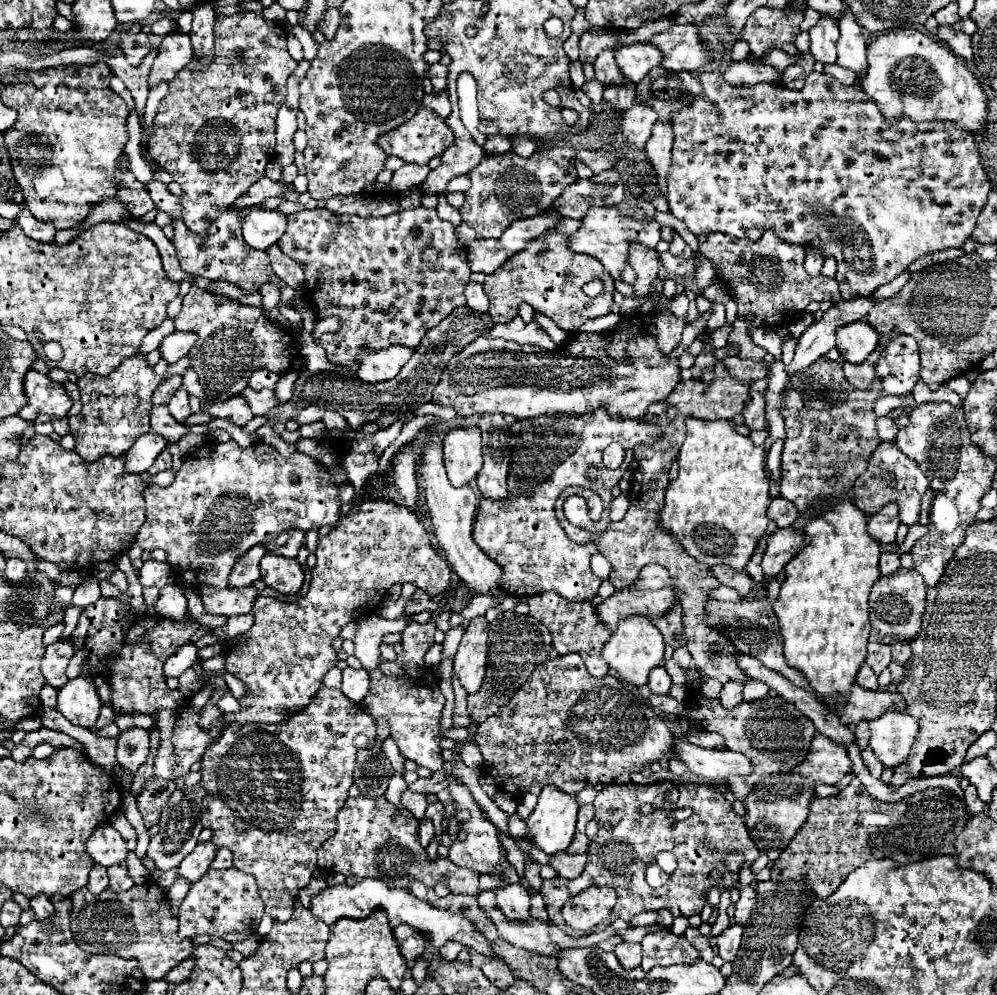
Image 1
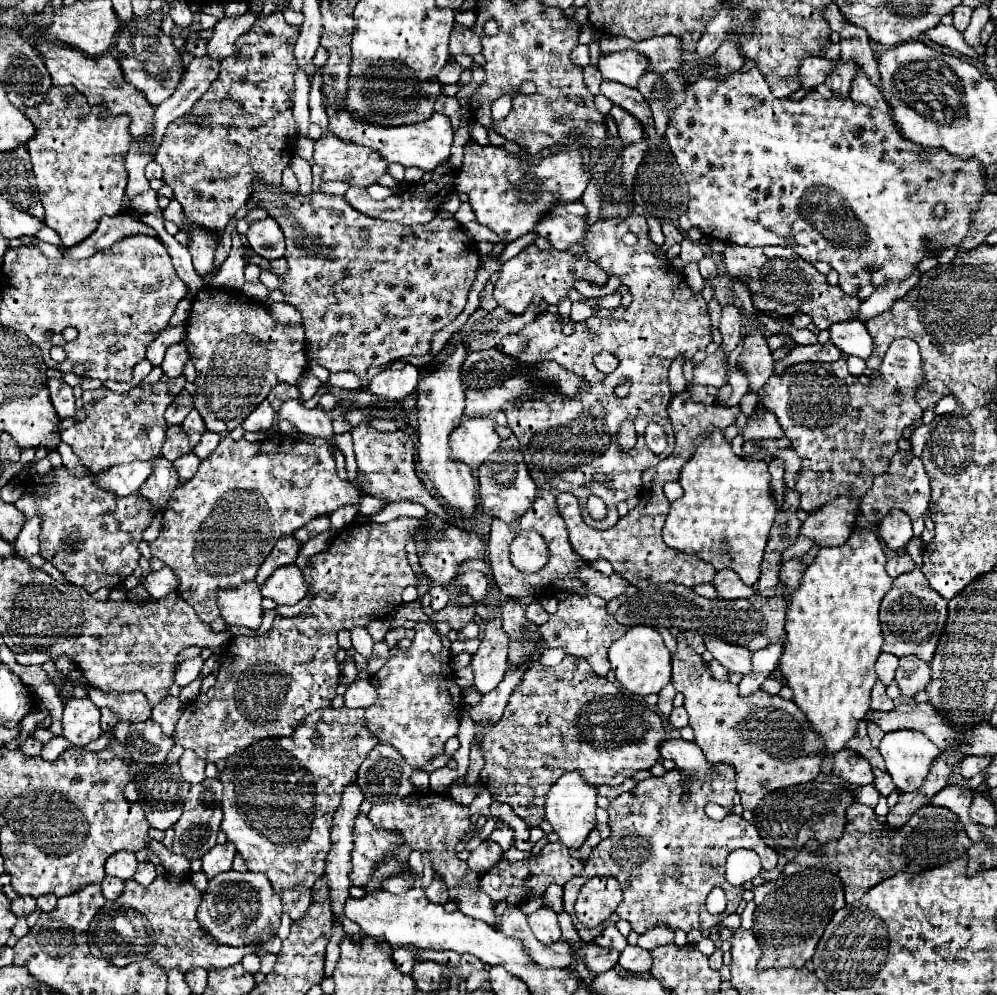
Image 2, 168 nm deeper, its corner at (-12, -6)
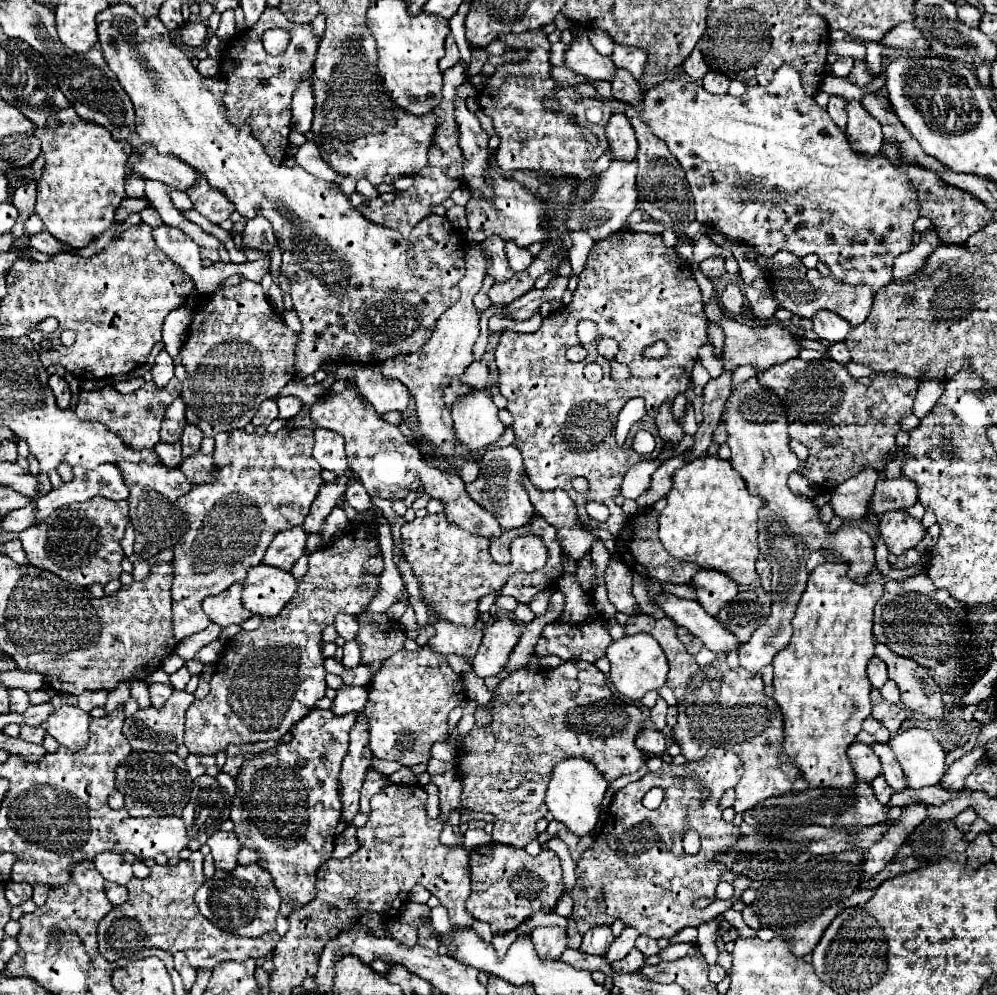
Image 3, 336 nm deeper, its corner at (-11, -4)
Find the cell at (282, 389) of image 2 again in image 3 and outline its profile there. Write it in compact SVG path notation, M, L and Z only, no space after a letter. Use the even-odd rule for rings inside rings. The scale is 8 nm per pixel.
M278 396L276 404L280 408L280 418L284 418L284 420L294 418L302 408L302 402L296 396Z

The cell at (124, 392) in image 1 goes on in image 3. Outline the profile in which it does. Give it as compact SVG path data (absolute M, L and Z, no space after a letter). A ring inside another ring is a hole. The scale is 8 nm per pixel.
M146 382L140 390L132 394L120 394L112 386L100 388L100 390L82 390L78 396L78 404L74 412L86 420L86 422L100 422L110 432L116 432L128 446L134 446L134 450L154 448L160 442L160 422L164 418L164 412L168 404L180 396L180 388L174 388L172 392L168 388L156 388L156 384Z

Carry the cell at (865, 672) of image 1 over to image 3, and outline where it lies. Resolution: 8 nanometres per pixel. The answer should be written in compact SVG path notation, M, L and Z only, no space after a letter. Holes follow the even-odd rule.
M876 688L870 692L870 698L872 698L872 704L874 704L872 716L874 716L876 720L880 720L880 722L890 730L890 734L896 734L896 732L900 730L902 722L906 720L906 710L904 710L900 704L890 704L890 702L886 702L886 700L882 698L880 690L876 690Z

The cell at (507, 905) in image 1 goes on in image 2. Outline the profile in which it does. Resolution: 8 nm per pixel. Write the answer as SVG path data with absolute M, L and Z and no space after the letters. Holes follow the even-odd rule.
M543 906L537 912L529 914L527 920L529 920L529 926L533 928L533 934L539 942L549 946L549 944L561 940L561 928L557 922L557 914L551 908Z

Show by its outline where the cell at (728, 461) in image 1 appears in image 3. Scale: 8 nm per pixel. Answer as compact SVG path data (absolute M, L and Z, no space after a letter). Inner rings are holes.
M704 454L700 458L694 458L684 468L676 470L672 480L674 480L672 490L666 496L668 504L660 512L660 518L658 518L658 524L660 524L658 536L664 548L678 560L696 562L700 568L720 570L728 574L736 584L744 584L744 586L754 584L758 580L754 562L760 554L758 540L756 540L758 538L758 526L756 526L758 510L762 508L760 496L750 494L748 486L744 484L744 478L732 468L730 460L722 460L718 458L718 454L712 454L712 456Z

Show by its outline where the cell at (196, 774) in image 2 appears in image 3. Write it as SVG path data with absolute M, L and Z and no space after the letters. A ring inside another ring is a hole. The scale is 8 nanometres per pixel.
M188 754L186 756L186 768L190 772L190 778L198 778L202 774L210 774L216 776L218 768L216 768L216 758L214 756L198 756L198 754Z

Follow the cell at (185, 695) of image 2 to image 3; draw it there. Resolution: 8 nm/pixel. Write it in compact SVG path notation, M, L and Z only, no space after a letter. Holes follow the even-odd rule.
M174 690L170 700L162 710L146 708L138 710L134 716L124 720L124 736L130 740L134 750L158 750L158 752L176 752L178 744L182 744L184 738L184 712L194 702L194 694L186 690Z

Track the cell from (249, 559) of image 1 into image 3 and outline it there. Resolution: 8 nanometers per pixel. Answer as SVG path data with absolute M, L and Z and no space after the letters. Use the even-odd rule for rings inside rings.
M290 528L288 532L280 532L280 536L272 540L272 544L266 550L264 564L290 570L298 562L298 558L304 554L304 550L306 550L304 528Z

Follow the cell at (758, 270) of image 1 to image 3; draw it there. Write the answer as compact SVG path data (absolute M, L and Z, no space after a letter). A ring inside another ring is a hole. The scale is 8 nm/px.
M776 252L776 256L760 256L756 254L756 264L766 272L768 284L780 304L780 308L786 308L794 312L796 316L810 318L820 310L832 310L844 320L848 320L852 326L858 326L866 320L870 308L872 308L872 298L874 292L866 286L850 286L834 276L822 276L818 270L810 270L802 264L798 256L792 256L792 252Z

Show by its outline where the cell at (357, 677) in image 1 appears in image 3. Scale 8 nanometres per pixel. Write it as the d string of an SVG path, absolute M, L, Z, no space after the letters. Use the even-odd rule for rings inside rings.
M342 686L338 688L338 696L334 698L332 712L348 714L348 712L360 712L368 700L368 690L362 686Z

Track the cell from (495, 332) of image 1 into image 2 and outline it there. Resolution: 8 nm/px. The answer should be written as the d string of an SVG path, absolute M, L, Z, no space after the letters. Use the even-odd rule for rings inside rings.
M629 214L627 218L611 218L611 220L597 220L589 232L585 234L585 240L583 240L583 250L585 254L589 256L591 262L595 262L601 270L607 272L607 276L617 276L631 292L633 300L631 304L627 306L627 312L623 314L623 318L615 320L615 318L599 318L599 316L591 316L589 318L589 328L587 324L575 324L575 330L573 334L563 334L561 332L561 316L557 314L549 314L549 312L543 312L537 316L535 322L531 322L525 330L521 330L521 334L513 334L513 336L505 336L501 338L499 342L499 352L511 356L513 360L517 360L523 368L527 370L533 370L537 364L541 362L557 362L563 370L575 374L577 378L581 378L583 382L589 384L589 390L585 392L577 392L575 396L565 396L561 394L559 390L551 388L551 390L541 390L541 392L535 392L535 394L527 394L527 396L521 396L523 404L519 408L515 408L513 404L507 404L503 408L503 412L507 414L507 420L509 420L509 428L513 430L513 434L517 436L521 448L553 448L551 442L585 442L585 448L581 448L579 452L571 454L571 452L565 452L565 450L533 450L535 454L529 458L529 474L535 478L537 482L537 498L533 502L533 506L521 516L517 518L517 522L511 522L511 524L505 524L501 520L493 520L491 524L491 538L489 538L489 564L491 564L491 570L493 570L493 576L495 576L495 582L499 586L499 590L509 596L509 598L523 598L523 596L529 596L529 594L535 594L539 598L547 596L555 596L563 590L573 590L577 594L595 594L595 596L601 596L605 602L625 594L625 588L629 586L629 582L613 572L611 576L603 576L599 574L597 570L593 570L589 566L589 562L577 558L577 554L573 552L573 548L569 546L569 538L567 538L567 530L565 530L565 522L563 518L557 514L557 508L555 508L555 496L561 494L561 492L571 492L571 494L591 494L589 488L597 488L597 496L605 502L607 506L607 512L615 510L617 512L617 504L621 500L627 500L631 496L637 496L641 492L641 474L653 466L653 462L659 462L665 458L665 454L661 456L655 456L653 452L647 450L645 446L645 428L649 422L657 420L657 414L661 414L661 424L663 426L671 426L669 424L669 418L667 418L667 406L669 406L669 400L671 400L671 390L669 390L669 384L667 384L667 370L671 366L671 362L675 358L683 358L685 362L691 360L695 356L695 352L699 350L705 350L711 342L711 328L709 328L709 314L707 314L707 302L703 300L701 294L695 294L691 292L691 288L687 286L685 282L685 276L681 270L677 270L671 262L667 260L659 260L655 256L655 252L659 250L661 246L657 246L655 242L649 240L649 226L645 222L643 216L639 214ZM625 234L635 234L637 236L637 242L635 244L625 244L623 242L623 236ZM599 350L609 350L617 360L619 360L619 366L613 374L601 374L595 366L593 366L593 356L599 352ZM619 378L631 378L631 392L627 398L617 398L613 394L613 388L619 384ZM625 418L633 418L635 422L635 428L637 428L637 446L629 452L629 454L623 454L617 446L617 428L619 424L625 420ZM593 474L605 474L605 476L611 476L613 478L613 490L607 486L607 484L601 484L601 482L593 482ZM521 530L537 530L547 546L549 546L549 552L551 552L551 558L547 562L547 566L535 574L529 574L529 572L519 572L517 568L511 566L511 560L509 560L509 544L511 540L521 532Z

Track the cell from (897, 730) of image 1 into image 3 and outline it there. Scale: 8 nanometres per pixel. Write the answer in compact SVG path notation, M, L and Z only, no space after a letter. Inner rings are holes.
M902 730L888 742L888 746L902 766L906 788L924 788L940 782L946 754L930 730Z

